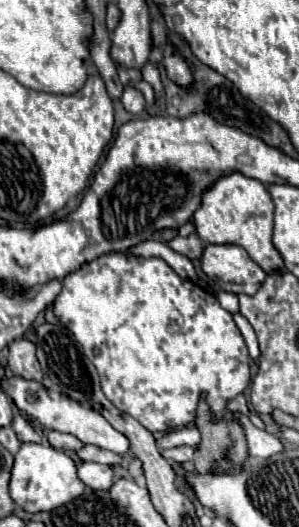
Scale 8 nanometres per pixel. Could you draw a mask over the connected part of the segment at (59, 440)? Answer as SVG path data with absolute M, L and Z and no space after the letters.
M50 431L48 441L54 449L62 449L62 451L78 451L84 447L84 443L80 439L66 435L66 433L58 433L58 431Z

